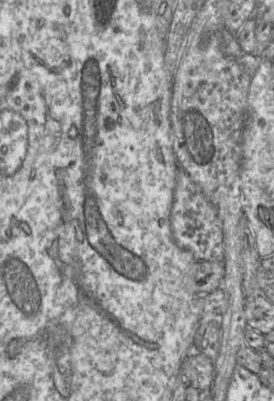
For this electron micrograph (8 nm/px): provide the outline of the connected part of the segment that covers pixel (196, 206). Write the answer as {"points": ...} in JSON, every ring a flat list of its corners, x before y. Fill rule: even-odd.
{"points":[[180,168,176,176,170,219,173,239,178,247,190,252,196,261,224,264,223,226,217,210,190,176]]}

